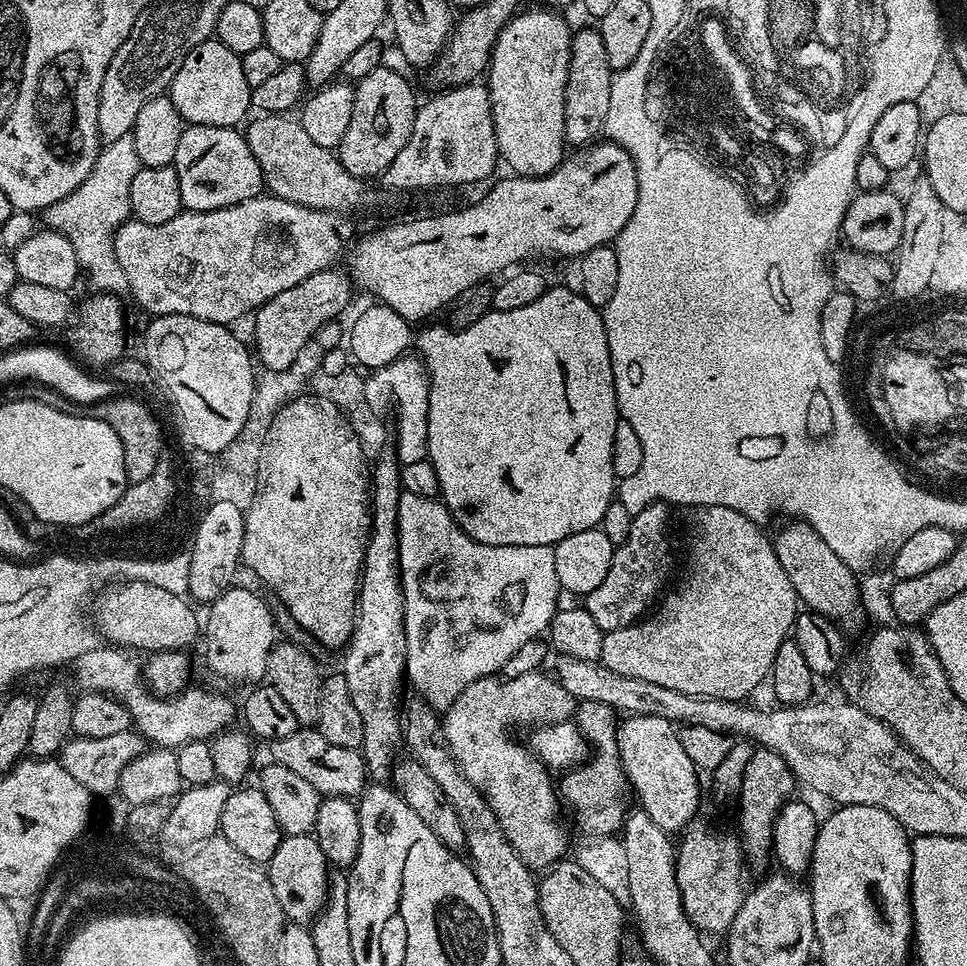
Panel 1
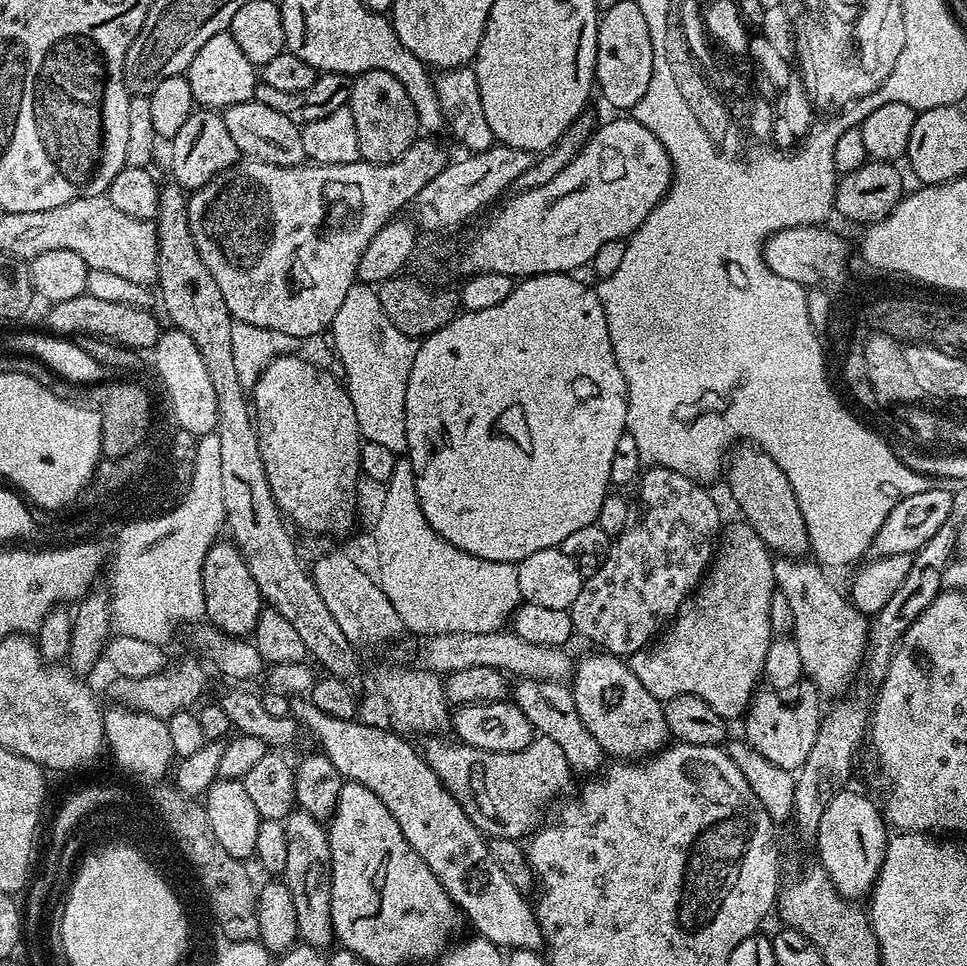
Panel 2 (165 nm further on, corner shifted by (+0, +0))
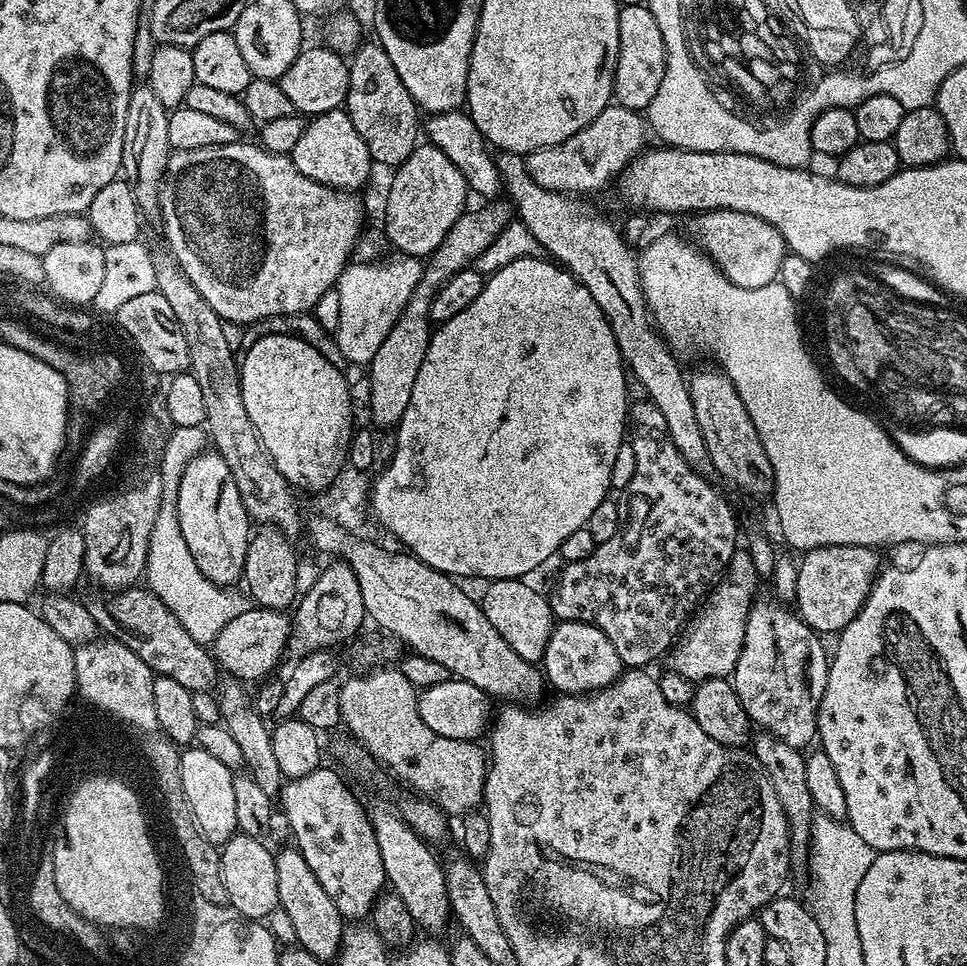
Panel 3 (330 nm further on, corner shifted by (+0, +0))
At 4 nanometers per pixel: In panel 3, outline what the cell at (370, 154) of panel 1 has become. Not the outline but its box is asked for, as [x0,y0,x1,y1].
[346,42,422,166]

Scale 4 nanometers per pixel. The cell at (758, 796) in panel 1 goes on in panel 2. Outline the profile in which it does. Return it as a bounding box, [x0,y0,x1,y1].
[743,678,822,774]

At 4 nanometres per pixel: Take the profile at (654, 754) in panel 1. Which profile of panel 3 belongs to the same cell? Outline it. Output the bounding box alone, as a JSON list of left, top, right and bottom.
[542,620,622,696]

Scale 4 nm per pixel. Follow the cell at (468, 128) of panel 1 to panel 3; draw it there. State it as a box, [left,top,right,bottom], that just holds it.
[159,143,365,326]

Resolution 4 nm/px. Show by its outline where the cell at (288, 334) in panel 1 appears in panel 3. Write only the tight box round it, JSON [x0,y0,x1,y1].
[383,142,470,258]

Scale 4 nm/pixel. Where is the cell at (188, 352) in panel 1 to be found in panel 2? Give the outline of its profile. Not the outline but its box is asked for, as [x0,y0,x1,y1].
[154,326,218,438]

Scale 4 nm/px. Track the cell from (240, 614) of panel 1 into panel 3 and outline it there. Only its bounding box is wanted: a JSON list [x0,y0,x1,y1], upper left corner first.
[176,450,250,586]

